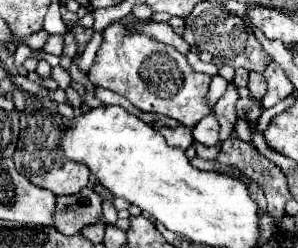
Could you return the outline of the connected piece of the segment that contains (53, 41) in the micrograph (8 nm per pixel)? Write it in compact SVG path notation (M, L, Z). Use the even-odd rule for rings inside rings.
M50 35L43 50L52 55L61 56L64 47L64 37L60 35Z

